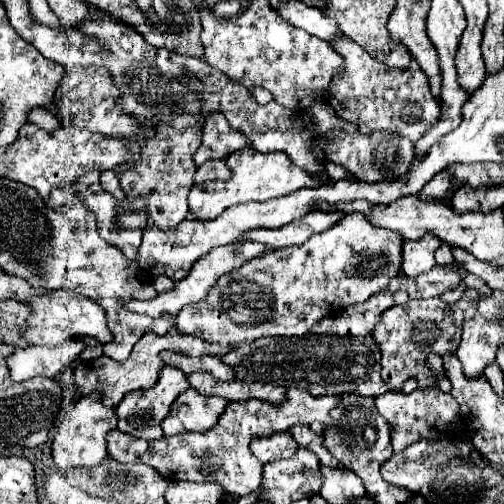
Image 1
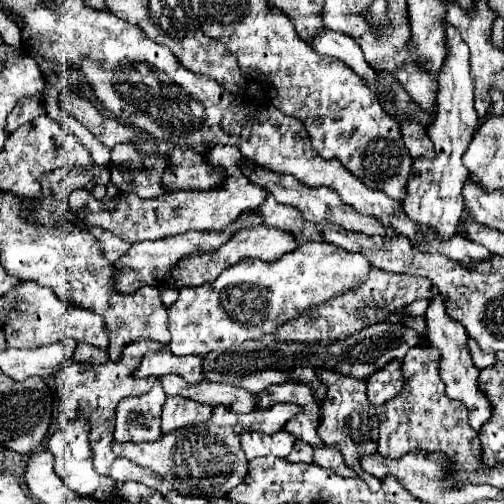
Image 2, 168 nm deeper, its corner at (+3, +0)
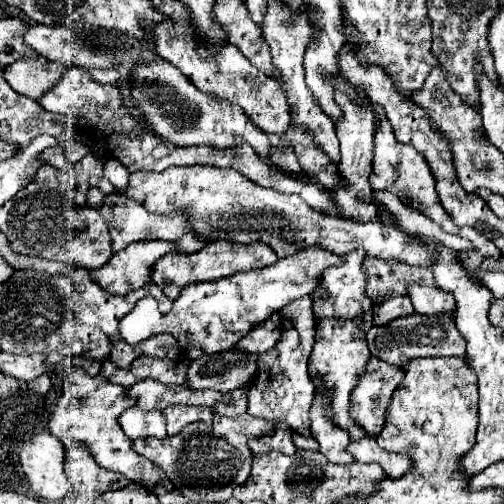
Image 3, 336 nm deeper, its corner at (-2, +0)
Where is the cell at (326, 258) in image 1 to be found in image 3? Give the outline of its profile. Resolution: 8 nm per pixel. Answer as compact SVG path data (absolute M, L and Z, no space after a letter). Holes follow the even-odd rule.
M311 246L295 256L277 260L259 272L237 272L235 276L215 280L215 284L187 284L179 294L179 300L173 300L171 312L165 316L157 312L157 302L151 296L145 296L121 320L121 336L127 344L139 344L157 332L167 332L179 342L179 350L187 360L231 350L247 332L251 332L251 328L255 328L255 324L261 324L291 300L311 294L321 272L339 264L339 260L339 256Z

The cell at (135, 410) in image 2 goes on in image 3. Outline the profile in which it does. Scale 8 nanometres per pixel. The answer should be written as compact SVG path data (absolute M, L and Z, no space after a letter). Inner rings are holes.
M129 408L119 416L119 424L127 434L127 438L131 440L145 436L155 436L155 438L167 436L163 412L143 412L139 408Z

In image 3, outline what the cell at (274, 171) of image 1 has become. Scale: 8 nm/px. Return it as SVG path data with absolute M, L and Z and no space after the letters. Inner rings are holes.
M109 194L105 198L105 204L101 208L101 214L105 216L105 222L109 226L109 234L111 234L111 242L113 242L113 252L119 252L123 248L127 248L131 242L139 242L139 240L165 240L165 242L173 242L177 248L177 252L195 252L199 248L203 248L203 242L195 240L193 232L187 232L187 224L183 224L183 216L151 216L151 212L145 212L145 208L123 196L123 194Z

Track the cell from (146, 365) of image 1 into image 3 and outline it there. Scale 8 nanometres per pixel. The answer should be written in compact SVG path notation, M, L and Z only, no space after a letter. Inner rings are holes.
M81 368L69 370L67 378L63 381L57 406L49 418L49 430L57 438L61 438L61 442L75 440L77 444L83 444L101 468L121 472L133 482L149 484L155 494L171 490L173 486L165 486L165 474L153 462L149 464L147 458L139 456L133 450L131 440L125 436L125 432L119 426L121 412L135 406L135 400L123 396L123 390L125 388L119 388L117 384L103 380L103 376L91 378Z

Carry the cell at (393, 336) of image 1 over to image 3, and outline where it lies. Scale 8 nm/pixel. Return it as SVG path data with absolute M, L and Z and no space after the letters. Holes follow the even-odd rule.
M371 358L367 362L365 372L359 376L357 386L351 392L351 418L365 430L367 436L377 438L377 434L381 434L381 430L385 428L385 414L387 414L387 408L391 404L393 392L401 380L403 380L403 376L399 376L397 366L391 366L387 362L377 360L377 358Z

